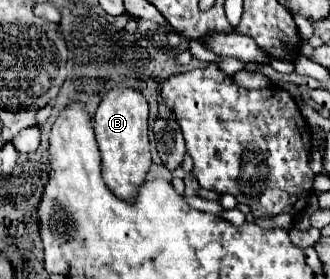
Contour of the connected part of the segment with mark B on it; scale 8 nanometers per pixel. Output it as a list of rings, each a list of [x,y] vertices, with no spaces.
[[[114,88],[110,90],[94,116],[94,134],[102,156],[102,178],[106,186],[126,202],[134,202],[138,186],[144,184],[150,170],[150,144],[148,144],[148,102],[138,90]]]

